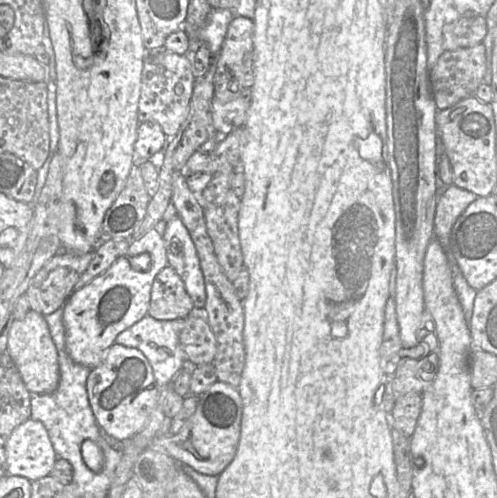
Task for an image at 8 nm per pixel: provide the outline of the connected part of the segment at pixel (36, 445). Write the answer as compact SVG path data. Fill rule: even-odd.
M31 418L13 430L3 447L7 474L30 481L50 475L58 458L43 423Z

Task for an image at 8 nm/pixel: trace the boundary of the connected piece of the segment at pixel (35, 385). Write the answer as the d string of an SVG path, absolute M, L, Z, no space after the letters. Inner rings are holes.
M29 310L24 318L14 319L8 333L7 347L30 393L49 394L56 390L60 380L58 352L44 315Z

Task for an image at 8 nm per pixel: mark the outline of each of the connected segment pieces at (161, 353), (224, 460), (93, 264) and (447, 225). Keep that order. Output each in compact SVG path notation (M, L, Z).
M146 315L141 320L136 322L134 325L128 329L121 332L115 339L116 344L120 344L126 347L136 348L140 350L150 362L156 384L160 387L170 386L174 377L185 367L193 367L191 365L186 365L185 354L181 348L180 344L180 332L184 328L184 319L176 320L157 320L149 315Z
M215 382L198 396L193 415L178 434L156 436L147 448L167 453L179 464L210 476L219 476L233 460L240 438L242 400L238 388Z
M110 239L103 242L97 249L94 250L94 256L87 269L80 275L75 284L74 290L84 287L95 277L106 271L118 257L126 255L131 242L132 241L129 239Z
M453 183L440 190L434 218L434 236L444 248L446 247L452 227L464 210L475 201L478 196L461 189Z

